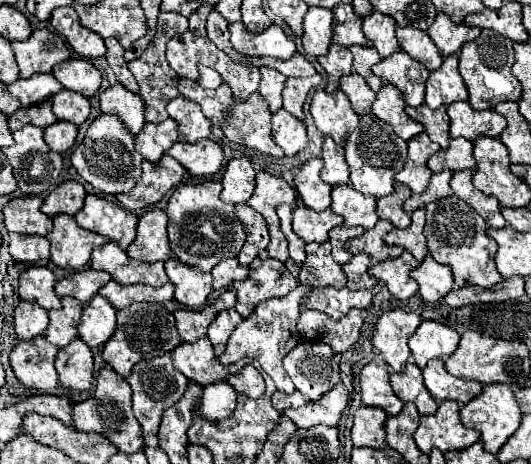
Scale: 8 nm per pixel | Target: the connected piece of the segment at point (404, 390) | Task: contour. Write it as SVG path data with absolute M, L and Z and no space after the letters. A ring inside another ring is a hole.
M408 362L404 372L390 374L390 384L394 388L394 394L402 402L414 402L422 416L430 416L436 412L438 404L430 396L430 392L426 390L424 380L422 380L422 372L414 362Z

